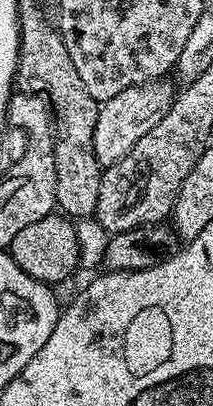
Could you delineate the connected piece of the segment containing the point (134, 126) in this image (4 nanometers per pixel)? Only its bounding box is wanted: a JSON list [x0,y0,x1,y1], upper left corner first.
[94,79,175,167]

